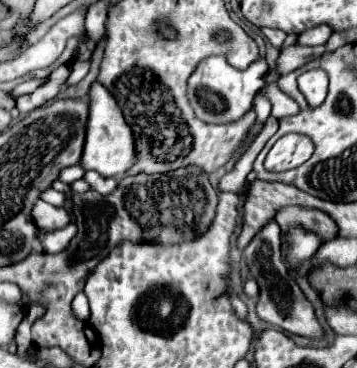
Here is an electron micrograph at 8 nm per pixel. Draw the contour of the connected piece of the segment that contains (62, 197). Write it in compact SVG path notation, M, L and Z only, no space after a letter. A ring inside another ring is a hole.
M52 188L45 190L40 198L54 206L63 206L65 201L68 199L64 193L58 192Z

